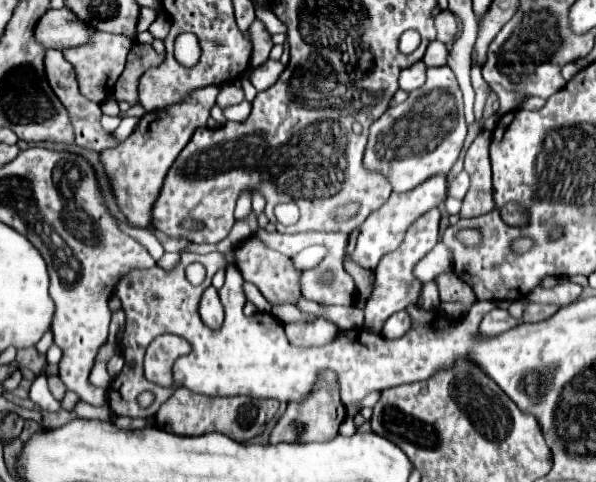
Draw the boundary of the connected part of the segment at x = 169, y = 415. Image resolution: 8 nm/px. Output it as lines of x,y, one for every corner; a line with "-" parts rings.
175,390
175,394
159,408
155,414
155,424
161,430
181,434
181,436
201,436
209,432
221,432
233,438
235,442
247,442
253,436
261,434
265,424
275,416
279,408
277,400
257,400
249,396
233,396
233,398
211,398
193,394
189,390

